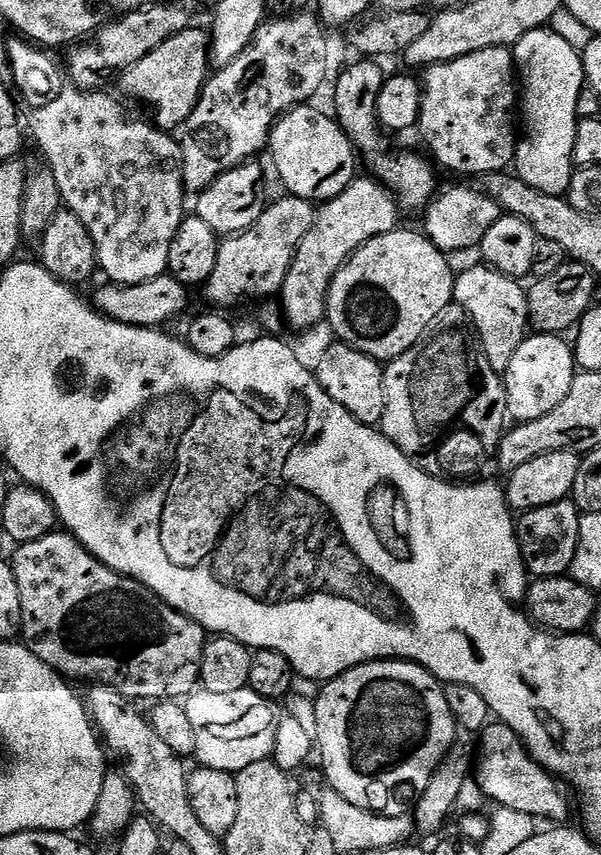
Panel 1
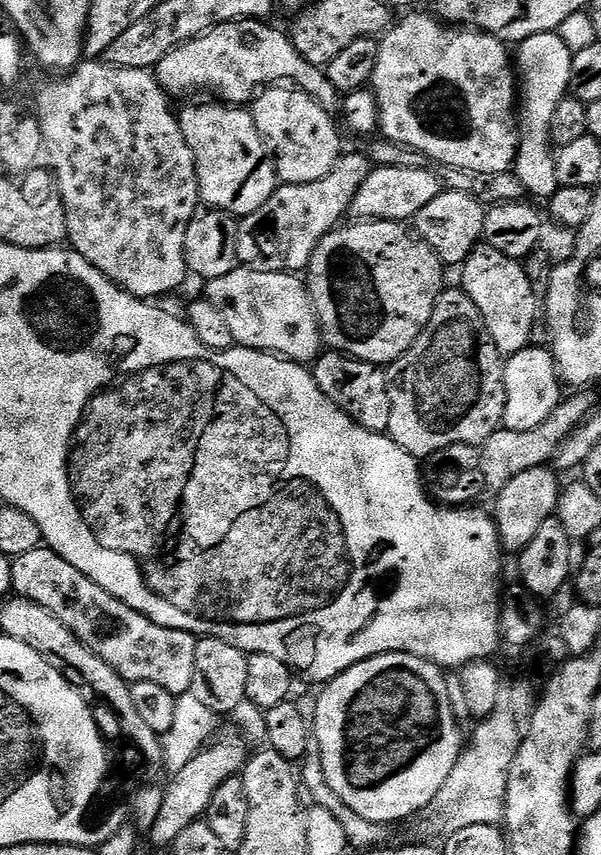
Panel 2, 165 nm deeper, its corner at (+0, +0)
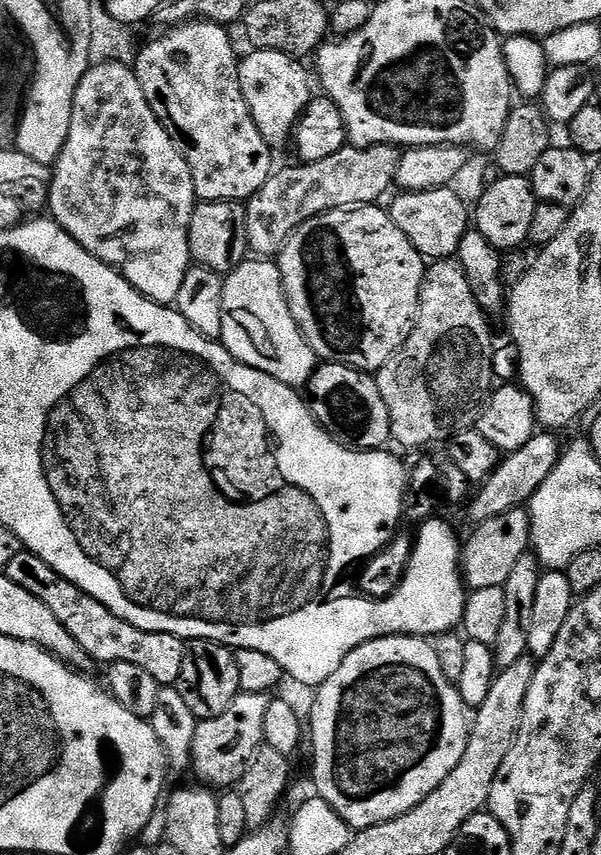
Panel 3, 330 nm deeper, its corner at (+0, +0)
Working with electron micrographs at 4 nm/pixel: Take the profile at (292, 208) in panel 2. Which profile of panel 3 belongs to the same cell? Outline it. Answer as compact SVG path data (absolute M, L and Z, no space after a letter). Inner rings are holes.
M375 144L369 148L353 148L351 146L346 146L342 150L338 150L338 154L330 154L330 158L322 158L318 162L313 164L306 164L303 162L297 163L297 168L284 168L281 170L273 171L272 175L268 177L268 181L262 186L262 190L258 190L251 196L251 198L246 201L246 207L248 209L248 247L257 257L260 258L276 258L279 257L280 252L286 246L286 242L291 236L296 233L298 226L302 226L302 222L306 222L310 218L314 218L318 214L326 214L327 212L333 212L339 208L363 208L365 206L375 205L380 202L380 199L384 195L387 197L389 193L393 191L396 184L396 175L400 169L400 157L402 155L401 149L399 147L390 144Z

